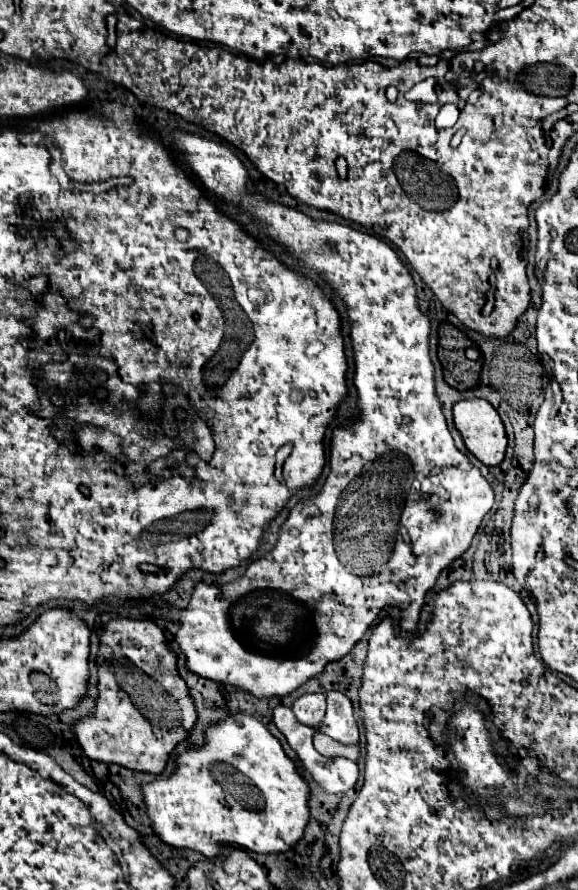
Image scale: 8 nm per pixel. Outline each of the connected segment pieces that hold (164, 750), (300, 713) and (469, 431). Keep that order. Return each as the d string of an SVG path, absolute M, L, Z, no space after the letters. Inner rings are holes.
M115 618L107 624L101 636L99 658L107 658L101 662L99 668L99 700L95 712L75 724L75 734L79 738L81 748L91 760L103 764L117 764L135 772L149 772L161 774L169 760L169 754L175 750L177 744L189 738L197 722L197 710L189 696L189 688L185 680L177 672L177 654L169 650L165 634L157 624L151 620L129 620L129 618ZM119 668L129 668L131 674L119 674Z
M319 692L319 694L305 694L305 696L301 696L293 704L293 714L303 724L319 722L319 718L325 716L325 694Z
M463 400L453 406L453 416L455 416L455 428L461 432L465 446L469 452L479 458L485 466L499 466L505 458L507 450L507 436L505 436L505 426L503 420L499 418L497 410L487 402L487 400Z

